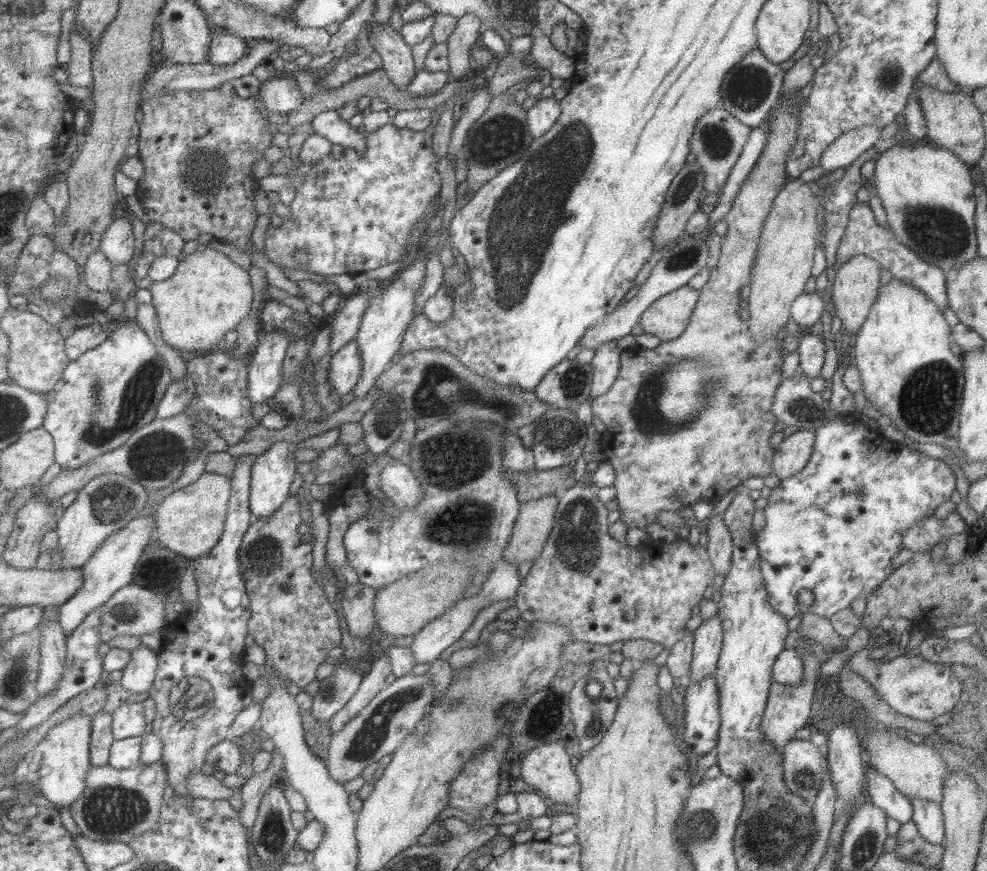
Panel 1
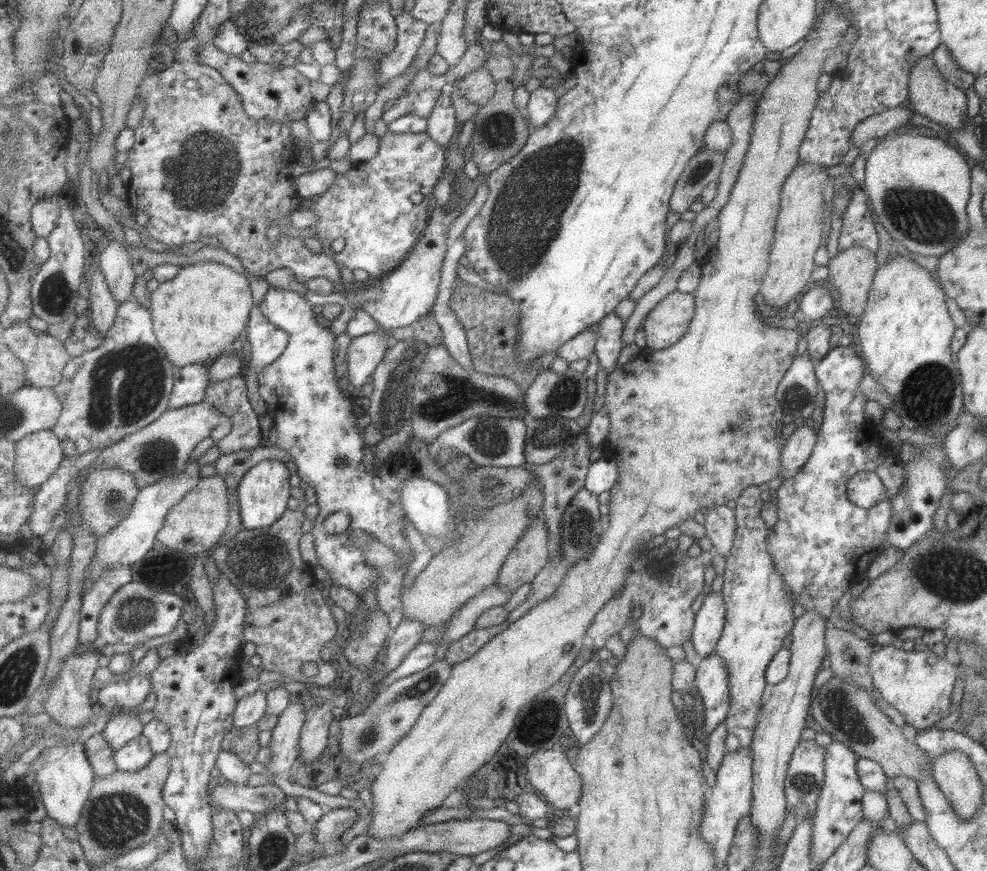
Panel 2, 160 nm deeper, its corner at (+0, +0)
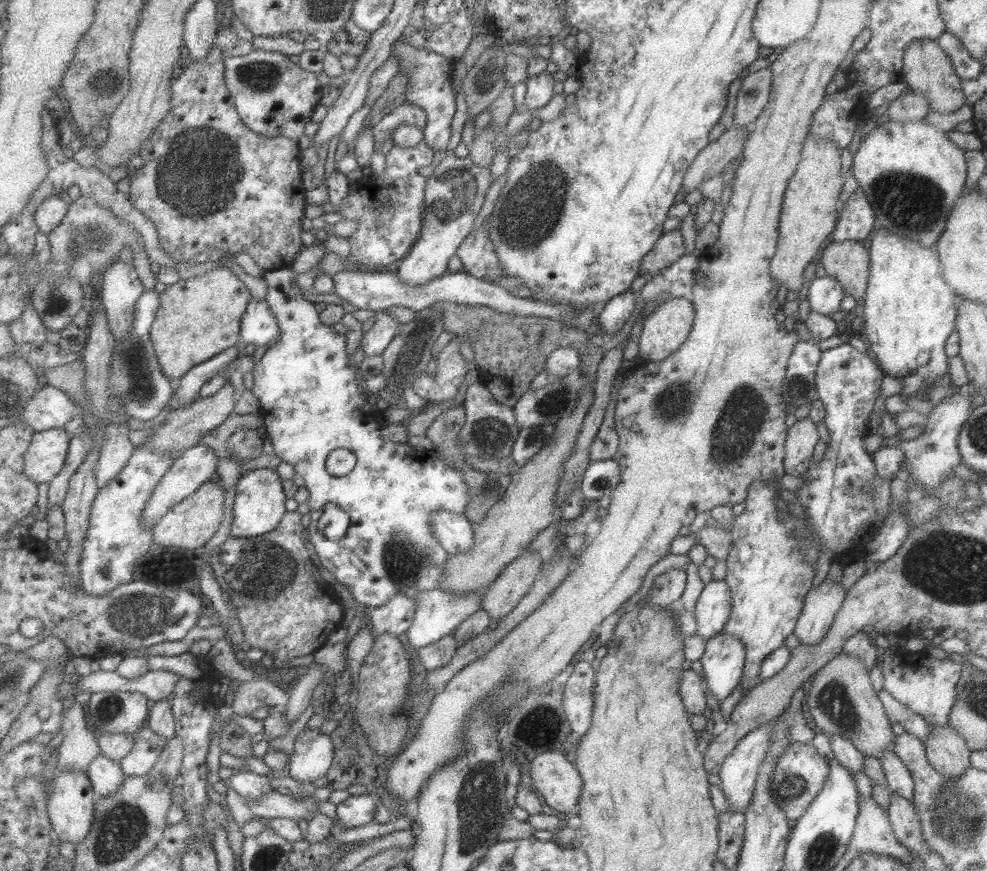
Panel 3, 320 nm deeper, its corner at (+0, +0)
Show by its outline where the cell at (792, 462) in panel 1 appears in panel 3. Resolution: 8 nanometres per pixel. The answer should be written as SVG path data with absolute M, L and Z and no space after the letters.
M803 417L788 428L784 443L784 472L793 476L802 476L812 464L811 453L823 432L811 419Z

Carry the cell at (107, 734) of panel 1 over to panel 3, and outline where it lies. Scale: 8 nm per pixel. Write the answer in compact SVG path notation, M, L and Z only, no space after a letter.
M103 753L95 758L87 773L98 799L119 792L127 777L122 764L107 758Z

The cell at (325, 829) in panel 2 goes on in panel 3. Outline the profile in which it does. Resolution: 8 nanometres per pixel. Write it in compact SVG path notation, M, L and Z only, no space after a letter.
M365 793L351 795L337 805L336 812L341 825L353 828L353 826L372 823L373 816L379 812L379 805L373 796L365 795Z

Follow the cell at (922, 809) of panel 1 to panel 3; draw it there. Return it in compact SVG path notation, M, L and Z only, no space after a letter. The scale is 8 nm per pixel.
M885 749L878 756L878 761L881 765L888 790L893 790L899 796L911 800L914 784L907 767L899 760L899 757L895 756L895 753L890 751L890 749Z

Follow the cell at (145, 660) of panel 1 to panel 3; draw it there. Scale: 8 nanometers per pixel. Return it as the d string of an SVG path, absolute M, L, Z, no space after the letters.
M137 691L98 692L87 702L88 726L99 735L138 736L150 718L148 696Z

